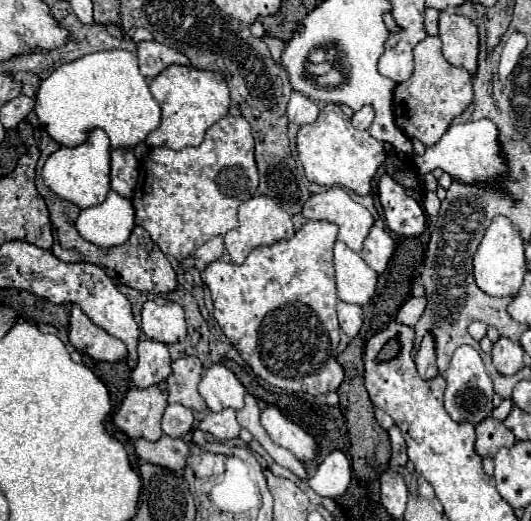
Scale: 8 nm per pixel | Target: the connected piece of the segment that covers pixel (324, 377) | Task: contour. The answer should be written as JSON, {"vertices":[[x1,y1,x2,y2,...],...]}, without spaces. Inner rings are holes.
{"vertices":[[307,221,291,239,273,245,257,247,249,253,243,265,213,261,201,271,203,283,211,291,215,305,215,319,225,337,239,351,243,361,273,387,289,391,305,391,321,395,337,391,345,373,335,359,339,343,337,325,337,289,333,273,333,245,337,239,337,227,327,221]]}

